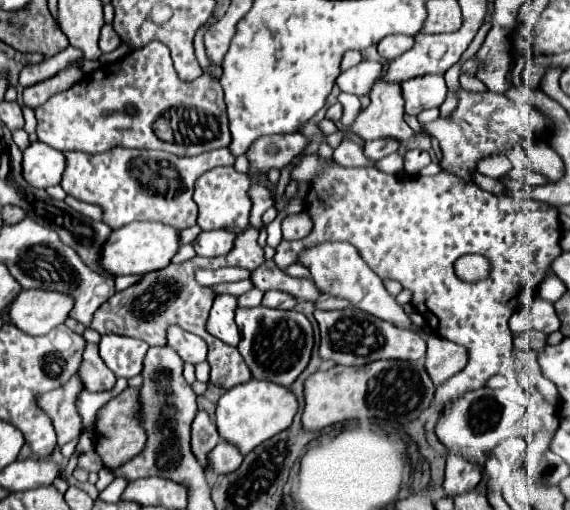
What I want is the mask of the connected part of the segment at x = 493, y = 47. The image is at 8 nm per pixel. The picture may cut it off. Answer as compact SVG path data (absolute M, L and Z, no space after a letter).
M493 24L485 42L475 54L479 62L477 78L487 90L505 94L511 86L511 54L509 54L509 30Z

